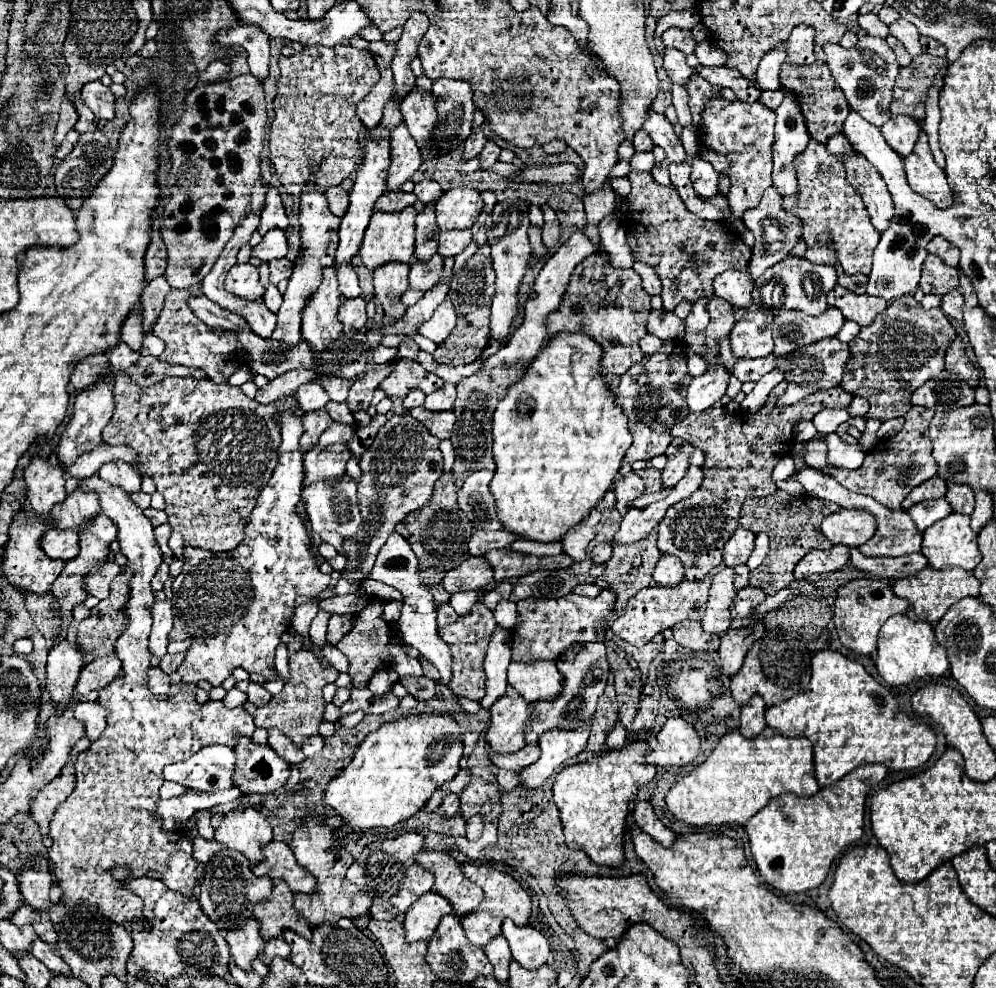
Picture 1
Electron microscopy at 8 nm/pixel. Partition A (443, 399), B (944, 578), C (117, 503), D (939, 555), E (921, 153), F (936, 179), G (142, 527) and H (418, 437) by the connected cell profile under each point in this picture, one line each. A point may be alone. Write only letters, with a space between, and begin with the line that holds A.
A
B
C G
D
E F
H

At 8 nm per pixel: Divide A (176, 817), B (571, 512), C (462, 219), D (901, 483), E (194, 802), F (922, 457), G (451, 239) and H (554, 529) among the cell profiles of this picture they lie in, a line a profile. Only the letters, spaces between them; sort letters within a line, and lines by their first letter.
A E
B H
C
D F
G

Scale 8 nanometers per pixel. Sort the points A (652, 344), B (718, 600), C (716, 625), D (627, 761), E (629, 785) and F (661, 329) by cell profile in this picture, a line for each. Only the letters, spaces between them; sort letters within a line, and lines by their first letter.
A
B C
D E
F

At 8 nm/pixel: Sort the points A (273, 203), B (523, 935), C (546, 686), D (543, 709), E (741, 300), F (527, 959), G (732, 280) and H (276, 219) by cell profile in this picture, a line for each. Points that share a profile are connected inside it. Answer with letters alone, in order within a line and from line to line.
A H
B F
C
D
E G

